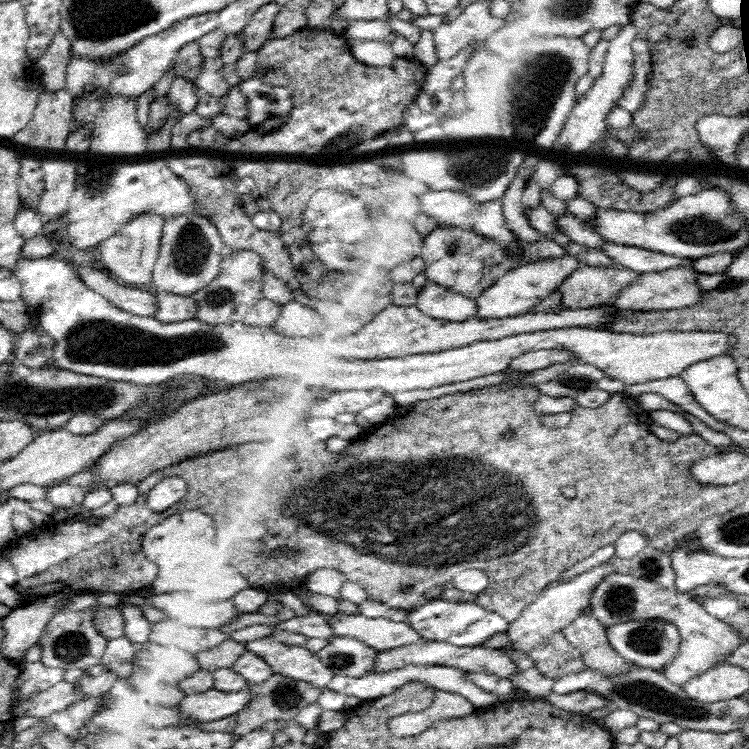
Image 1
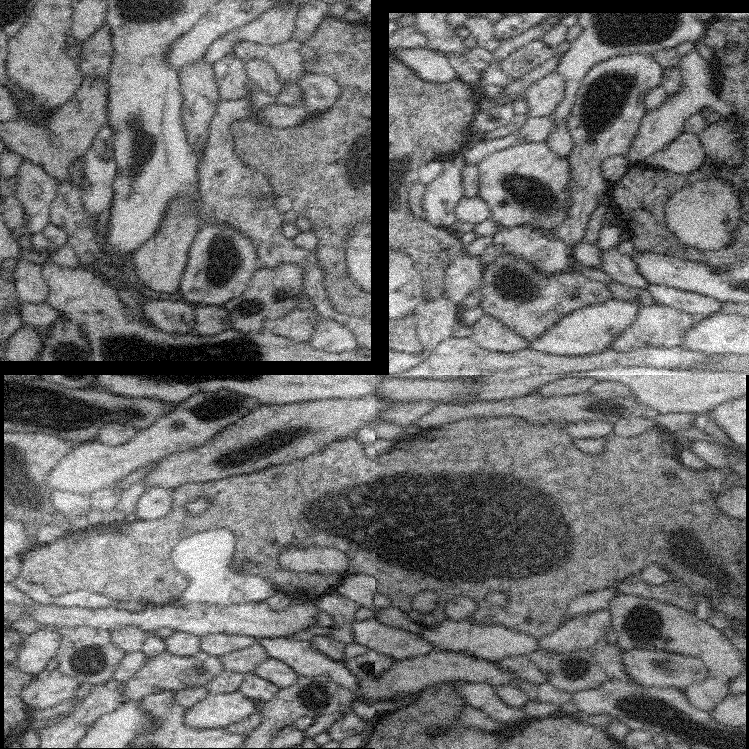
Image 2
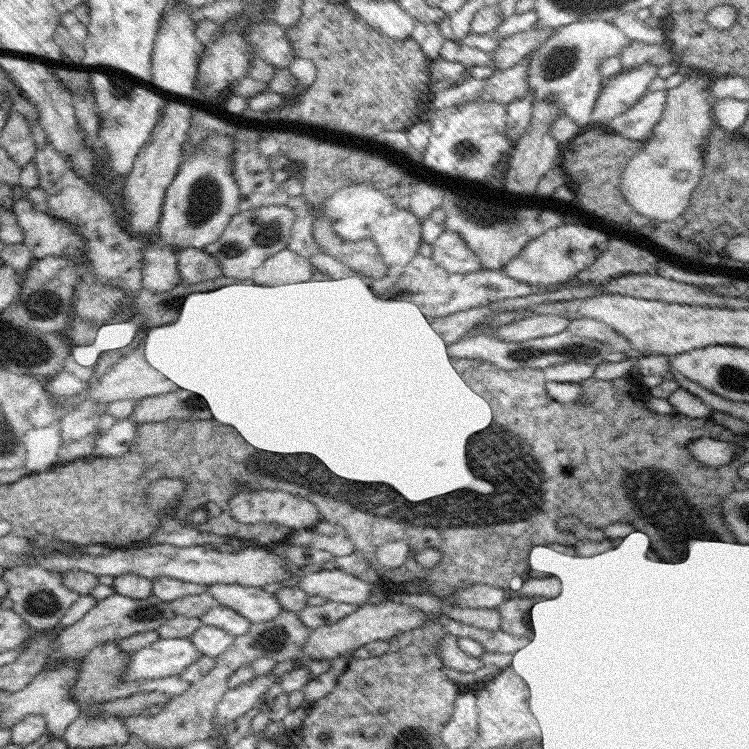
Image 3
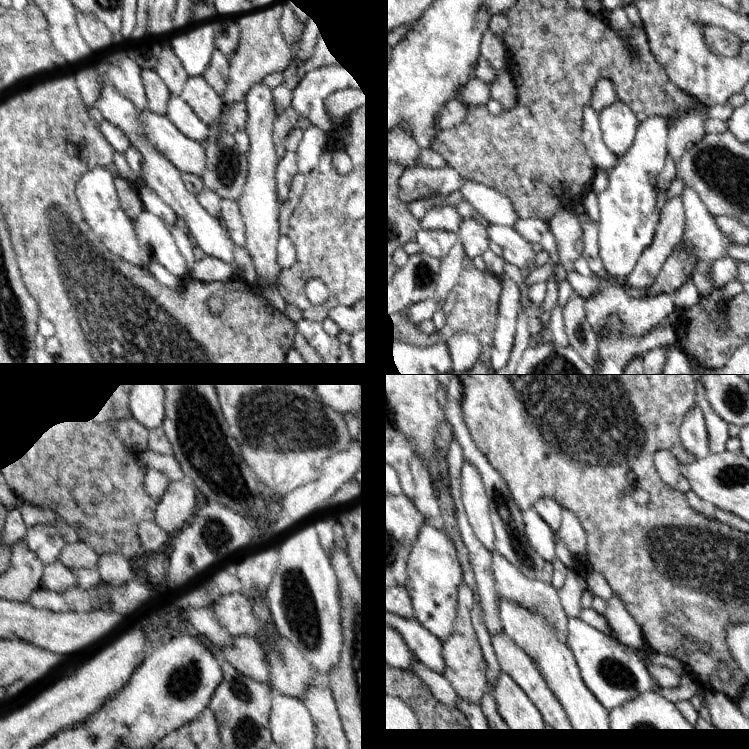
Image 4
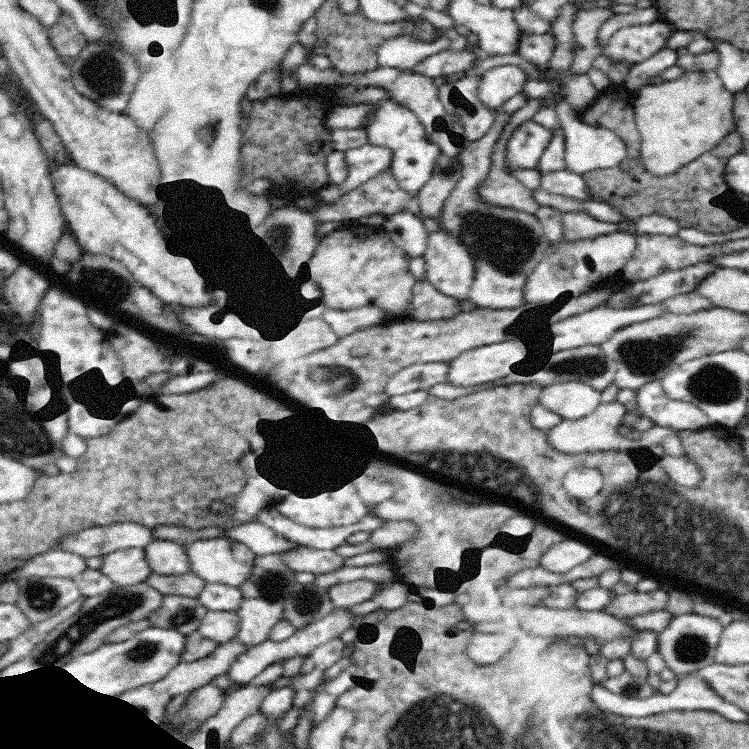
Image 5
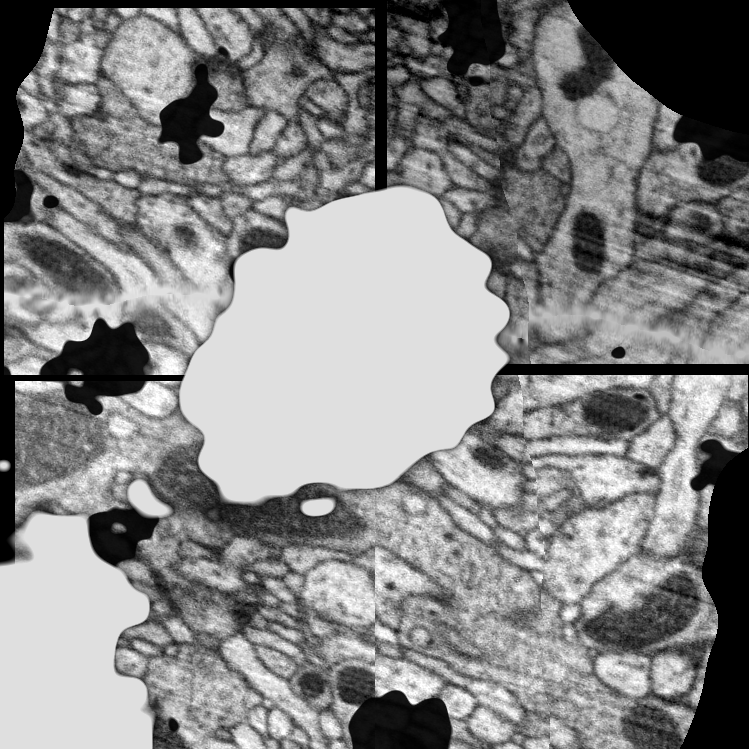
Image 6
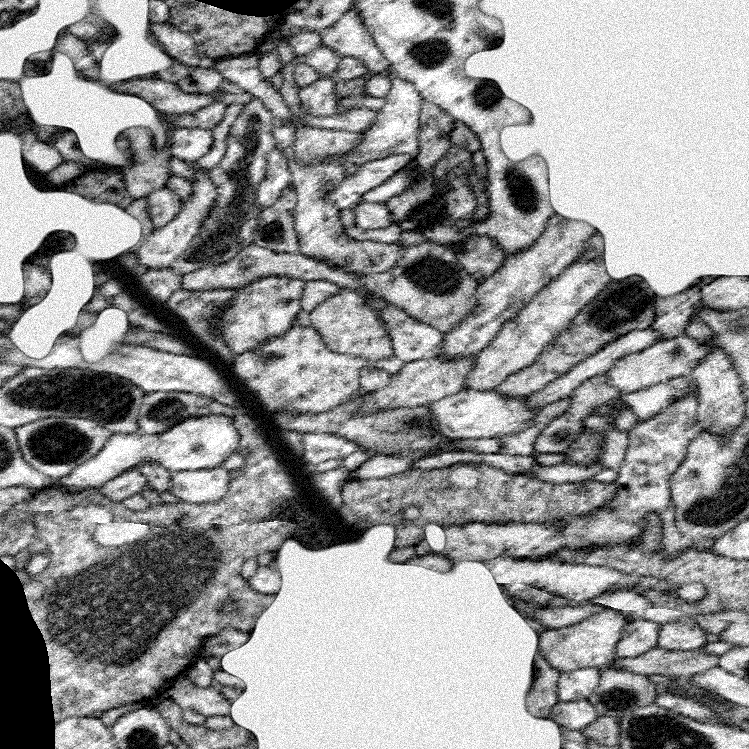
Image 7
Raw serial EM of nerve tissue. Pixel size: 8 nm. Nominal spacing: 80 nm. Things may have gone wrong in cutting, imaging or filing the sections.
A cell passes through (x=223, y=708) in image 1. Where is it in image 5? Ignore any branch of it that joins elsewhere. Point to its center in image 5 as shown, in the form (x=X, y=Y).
(x=148, y=656)

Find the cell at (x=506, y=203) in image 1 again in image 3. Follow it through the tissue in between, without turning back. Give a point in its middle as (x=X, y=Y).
(x=563, y=75)

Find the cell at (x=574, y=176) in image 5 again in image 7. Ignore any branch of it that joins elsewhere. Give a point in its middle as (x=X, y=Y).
(x=168, y=244)

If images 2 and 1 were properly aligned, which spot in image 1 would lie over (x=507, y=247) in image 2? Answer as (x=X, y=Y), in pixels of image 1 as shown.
(x=446, y=205)

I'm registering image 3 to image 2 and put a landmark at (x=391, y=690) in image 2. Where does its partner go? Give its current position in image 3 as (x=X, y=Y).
(x=356, y=638)

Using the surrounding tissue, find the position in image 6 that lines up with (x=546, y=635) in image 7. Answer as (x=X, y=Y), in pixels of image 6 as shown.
(x=386, y=660)

